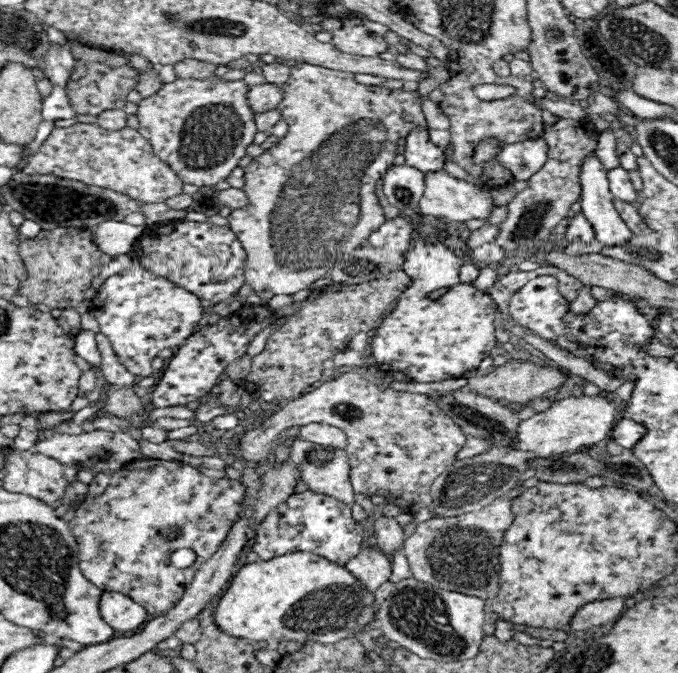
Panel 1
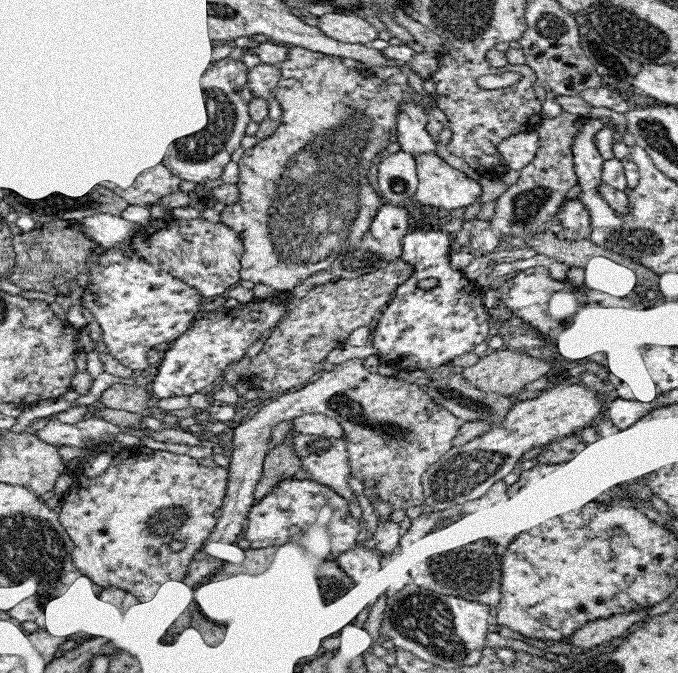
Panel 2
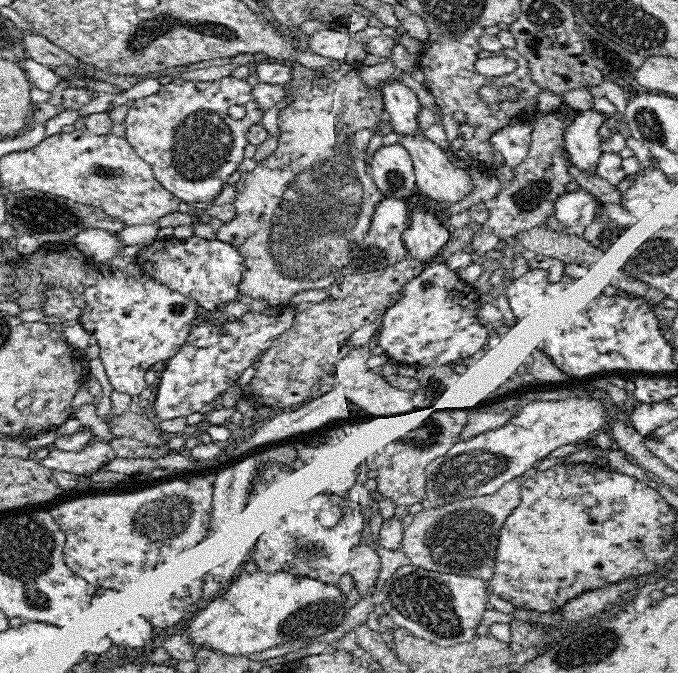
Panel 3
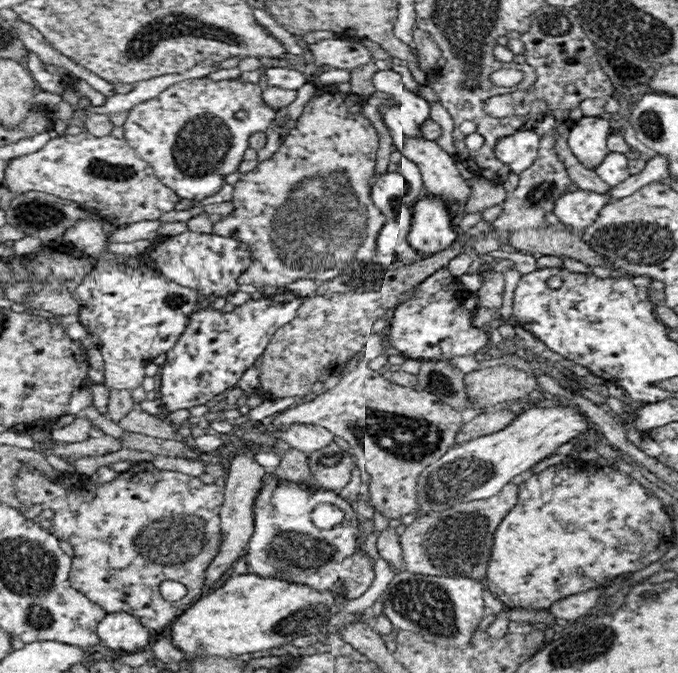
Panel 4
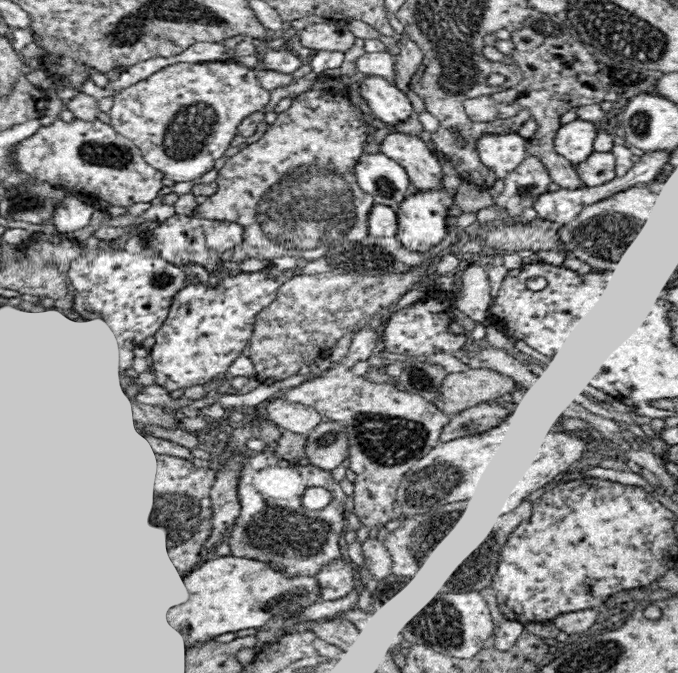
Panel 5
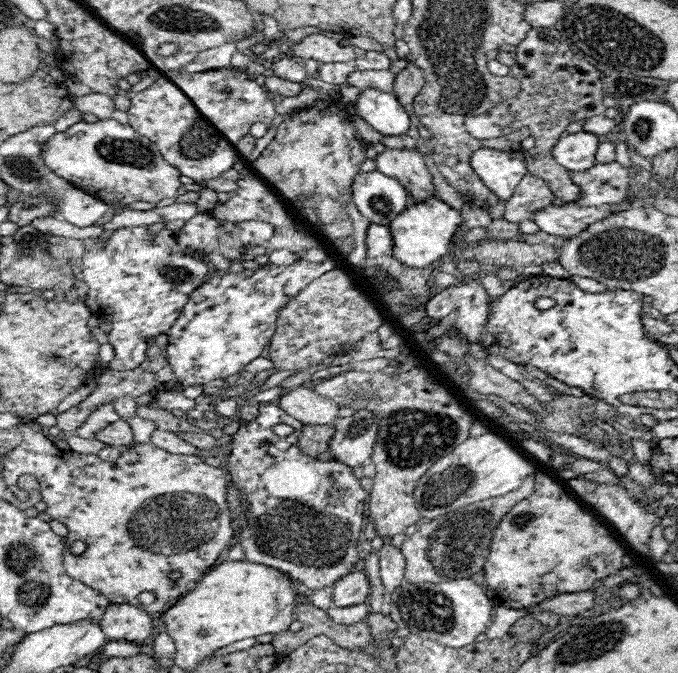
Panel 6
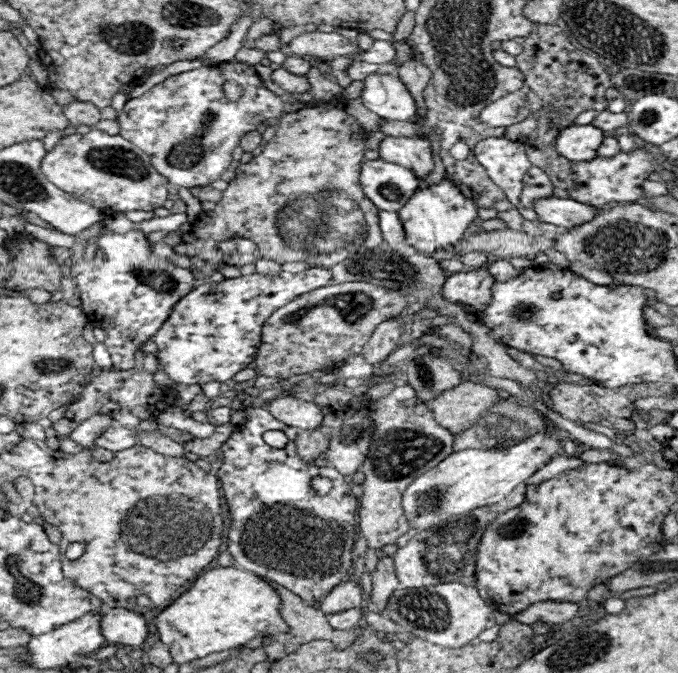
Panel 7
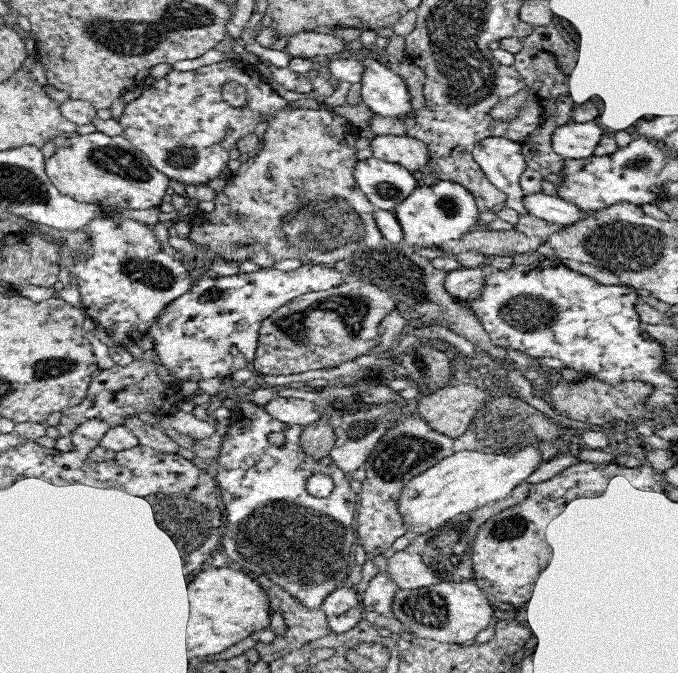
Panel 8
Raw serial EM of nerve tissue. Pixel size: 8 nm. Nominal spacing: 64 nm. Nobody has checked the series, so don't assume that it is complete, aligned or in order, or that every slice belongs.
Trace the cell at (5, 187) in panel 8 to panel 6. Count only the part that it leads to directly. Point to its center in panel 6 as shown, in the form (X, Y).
(19, 160)

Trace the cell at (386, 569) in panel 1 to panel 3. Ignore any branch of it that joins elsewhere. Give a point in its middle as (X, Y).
(361, 563)

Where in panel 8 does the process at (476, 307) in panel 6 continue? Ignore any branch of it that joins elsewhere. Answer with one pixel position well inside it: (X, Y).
(464, 284)

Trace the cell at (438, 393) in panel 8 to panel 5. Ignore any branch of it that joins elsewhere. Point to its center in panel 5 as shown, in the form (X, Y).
(459, 391)

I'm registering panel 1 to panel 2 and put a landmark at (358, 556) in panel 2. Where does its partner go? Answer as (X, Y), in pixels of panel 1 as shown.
(361, 564)

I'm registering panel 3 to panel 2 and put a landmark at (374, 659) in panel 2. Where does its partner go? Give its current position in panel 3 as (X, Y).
(372, 638)

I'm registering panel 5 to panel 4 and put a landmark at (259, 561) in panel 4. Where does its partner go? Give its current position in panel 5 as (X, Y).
(247, 542)

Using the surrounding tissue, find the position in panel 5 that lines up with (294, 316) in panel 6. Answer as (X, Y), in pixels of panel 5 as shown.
(267, 320)

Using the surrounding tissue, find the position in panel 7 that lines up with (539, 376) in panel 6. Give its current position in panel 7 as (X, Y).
(550, 365)

